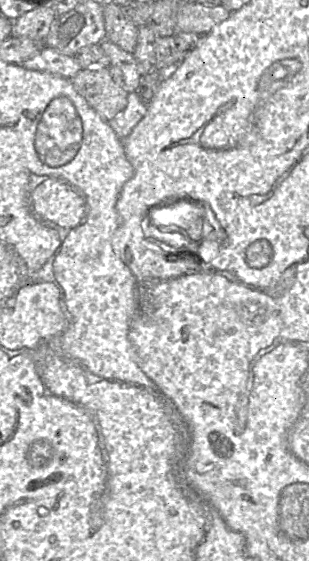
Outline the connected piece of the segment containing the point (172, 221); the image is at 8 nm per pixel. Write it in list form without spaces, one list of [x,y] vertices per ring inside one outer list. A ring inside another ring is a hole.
[[[194,200],[163,206],[153,210],[151,219],[162,221],[167,226],[175,225],[183,230],[187,239],[199,239],[202,211],[195,206]]]

